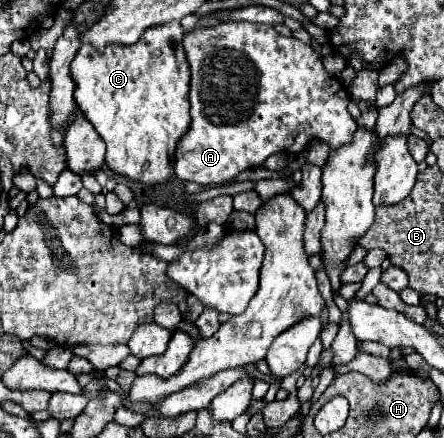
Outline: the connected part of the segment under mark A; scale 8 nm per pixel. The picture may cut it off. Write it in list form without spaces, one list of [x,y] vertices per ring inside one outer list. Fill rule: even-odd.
[[[228,21],[212,29],[186,33],[184,49],[192,71],[188,93],[192,121],[174,153],[174,173],[178,179],[198,185],[220,185],[246,169],[262,167],[270,155],[283,151],[302,153],[310,141],[324,141],[330,151],[352,141],[358,125],[348,113],[350,95],[346,95],[346,87],[336,77],[328,75],[322,57],[308,43],[282,37],[272,25]]]

